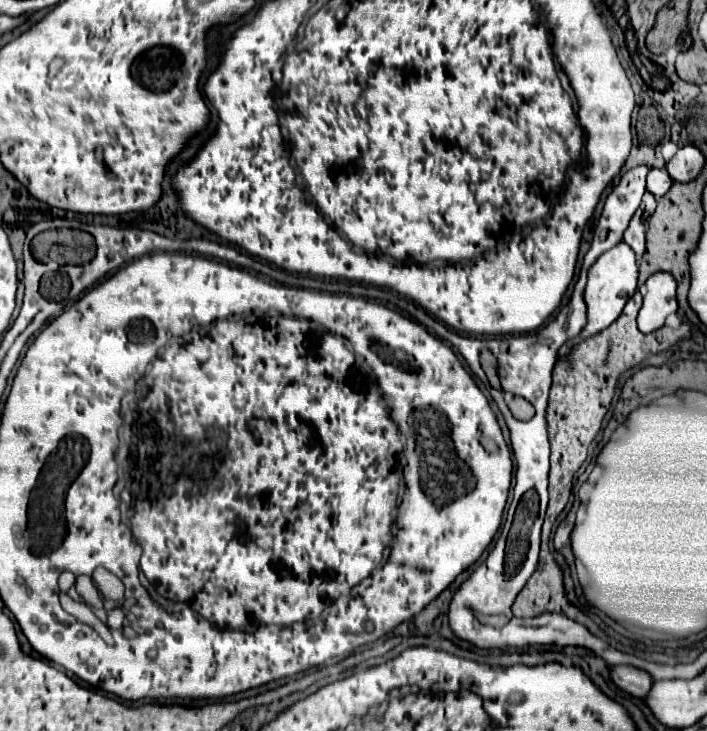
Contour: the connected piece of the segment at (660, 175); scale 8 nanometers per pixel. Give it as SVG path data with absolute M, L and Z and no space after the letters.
M653 168L647 176L647 192L651 192L655 198L661 198L665 192L669 192L669 188L673 186L673 180L669 178L667 170L657 170Z

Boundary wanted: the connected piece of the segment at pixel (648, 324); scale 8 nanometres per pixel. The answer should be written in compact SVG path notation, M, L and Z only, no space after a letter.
M657 272L649 276L645 290L647 292L643 296L643 308L639 310L637 324L641 332L651 334L665 324L665 318L669 314L677 312L677 300L675 300L677 284L671 274Z

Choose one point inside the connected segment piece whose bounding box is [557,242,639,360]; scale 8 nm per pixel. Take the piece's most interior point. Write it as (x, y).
(612, 280)

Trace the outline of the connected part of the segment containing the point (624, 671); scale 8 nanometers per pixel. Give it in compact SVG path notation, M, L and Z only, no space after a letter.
M611 666L611 682L635 698L647 696L651 690L651 676L633 666Z

